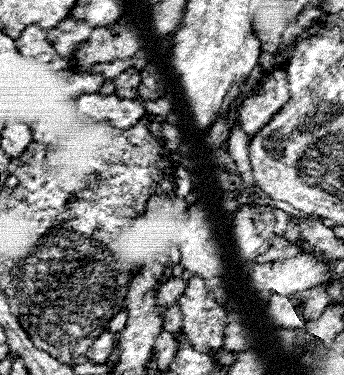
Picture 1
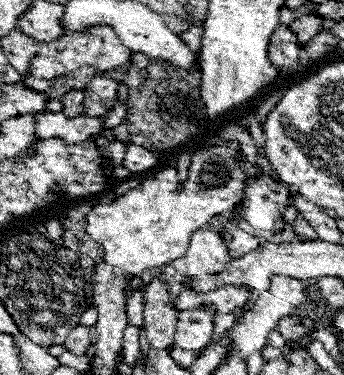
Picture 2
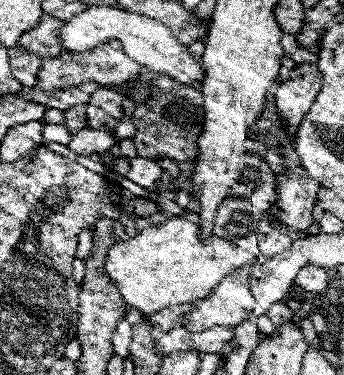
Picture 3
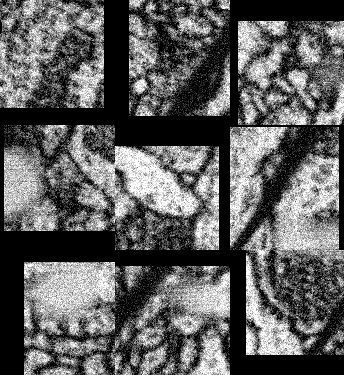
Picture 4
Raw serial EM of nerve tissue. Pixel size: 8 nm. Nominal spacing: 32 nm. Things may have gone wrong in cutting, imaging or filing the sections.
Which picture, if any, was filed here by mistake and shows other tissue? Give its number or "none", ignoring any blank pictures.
none

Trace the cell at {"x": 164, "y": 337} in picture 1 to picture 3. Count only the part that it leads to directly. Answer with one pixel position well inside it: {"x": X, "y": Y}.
{"x": 116, "y": 366}

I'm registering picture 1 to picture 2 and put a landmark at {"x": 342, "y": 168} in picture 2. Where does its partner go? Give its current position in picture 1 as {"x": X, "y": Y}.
{"x": 332, "y": 184}

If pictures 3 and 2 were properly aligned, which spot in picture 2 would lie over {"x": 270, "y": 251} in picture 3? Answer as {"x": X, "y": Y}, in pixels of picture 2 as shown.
{"x": 238, "y": 250}

